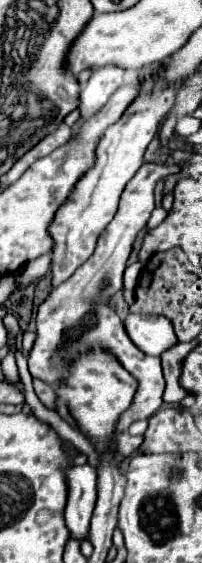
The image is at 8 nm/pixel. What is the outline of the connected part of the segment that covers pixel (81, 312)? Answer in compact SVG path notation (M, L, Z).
M152 165L150 177L132 189L126 189L120 199L120 207L116 217L110 221L110 225L102 231L94 255L72 275L72 279L64 281L60 287L56 287L46 301L38 309L36 317L36 327L38 327L38 337L36 343L30 351L28 367L32 377L38 377L50 385L60 383L66 375L66 365L78 357L88 347L104 347L110 353L118 357L118 361L134 375L140 383L136 391L136 399L132 401L132 407L120 417L118 421L118 431L124 433L128 431L130 423L138 419L148 419L154 415L160 405L162 405L162 393L164 393L164 377L162 377L162 367L158 357L150 357L142 353L128 333L124 331L124 321L116 315L114 309L110 309L108 299L112 293L122 289L122 273L126 269L126 261L132 251L132 243L138 235L138 231L148 223L150 213L154 209L154 185L160 177L166 177L177 172L170 172L165 165Z

